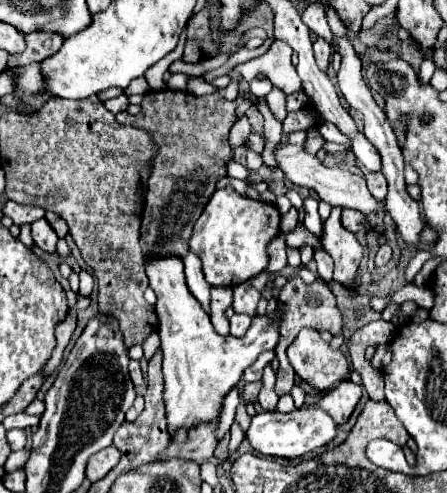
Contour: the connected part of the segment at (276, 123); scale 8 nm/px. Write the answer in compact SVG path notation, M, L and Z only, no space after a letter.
M265 97L257 99L255 105L257 105L259 113L261 113L263 119L265 119L265 137L267 137L267 141L279 143L279 141L281 141L281 133L283 133L283 121L279 121L279 119L271 113L271 109L269 109Z

